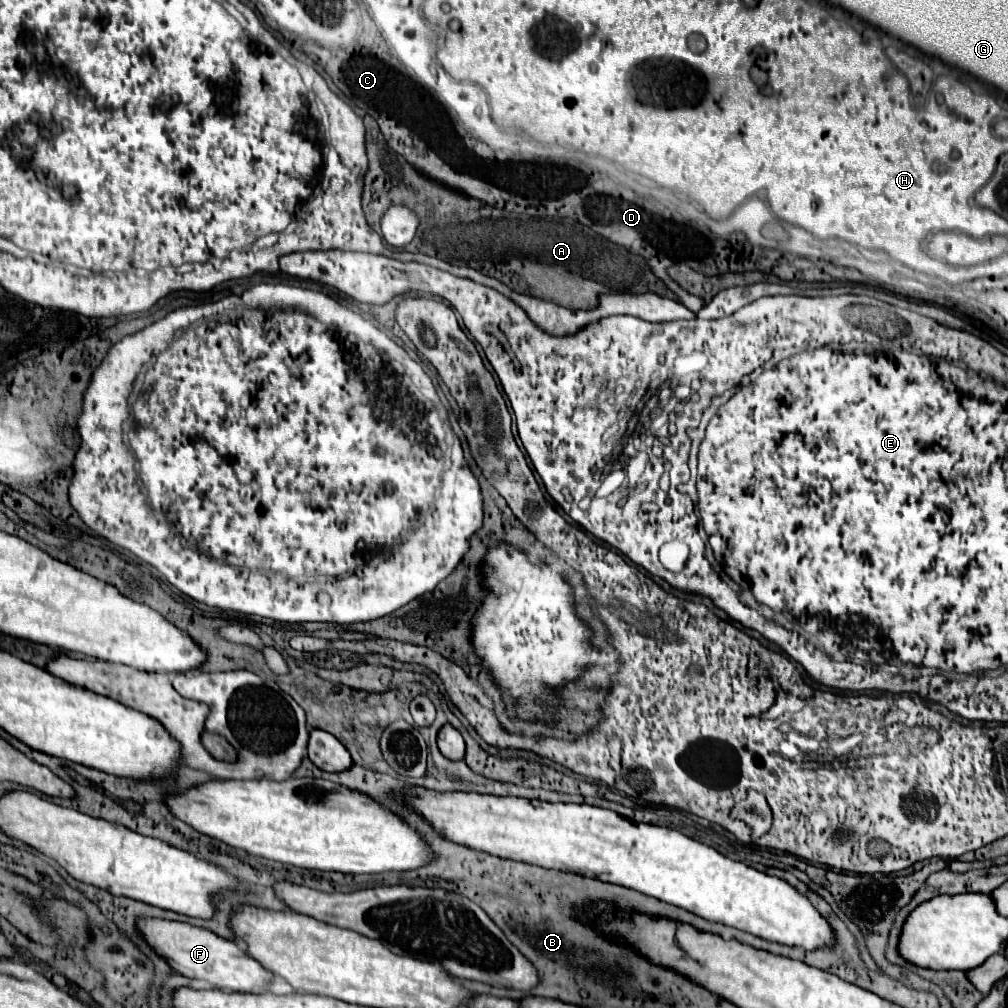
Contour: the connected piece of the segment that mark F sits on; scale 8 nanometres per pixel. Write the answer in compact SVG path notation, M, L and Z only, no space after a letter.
M137 918L139 936L153 948L153 952L181 976L197 978L213 984L213 988L231 990L231 992L251 992L255 988L263 988L271 972L265 972L261 964L257 964L245 950L237 948L233 940L221 938L211 930L197 928L185 922L171 922L161 918Z

